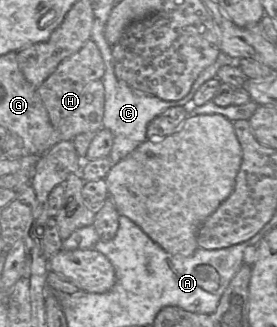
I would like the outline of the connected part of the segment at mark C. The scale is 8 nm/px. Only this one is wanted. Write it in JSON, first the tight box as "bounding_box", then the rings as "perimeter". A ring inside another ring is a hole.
{"bounding_box":[102,53,234,164],"perimeter":[[[220,53],[217,60],[199,75],[194,82],[190,93],[183,99],[177,101],[164,101],[155,96],[133,91],[117,78],[115,70],[110,70],[110,63],[105,61],[104,63],[105,74],[102,78],[105,89],[103,129],[108,129],[113,134],[113,144],[108,157],[113,164],[116,164],[135,150],[141,143],[147,140],[147,127],[153,119],[172,107],[181,106],[190,108],[191,100],[198,89],[205,82],[216,78],[221,67],[234,62],[231,61],[229,56],[226,56],[224,53]]]}

